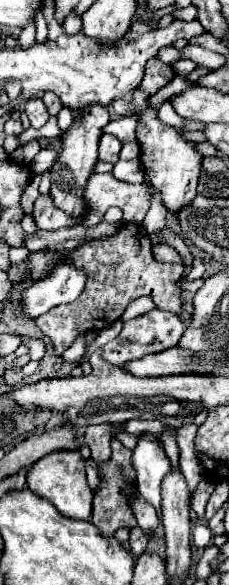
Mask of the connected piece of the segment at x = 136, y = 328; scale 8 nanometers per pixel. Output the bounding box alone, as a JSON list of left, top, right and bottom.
[103,308,187,366]

